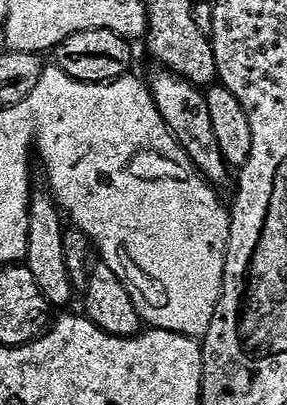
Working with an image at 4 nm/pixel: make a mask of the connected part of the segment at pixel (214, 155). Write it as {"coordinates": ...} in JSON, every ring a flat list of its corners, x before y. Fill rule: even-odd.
{"coordinates":[[157,69,157,74,150,81,152,99,166,124,166,128,172,130,172,135,178,140,178,144,190,156,190,160,196,165,197,170,204,175,209,183,217,184,230,173,230,167,222,156,222,148,218,148,218,136,214,136,214,128,210,121,210,108,206,108,205,91,199,85,180,77,169,69]]}

